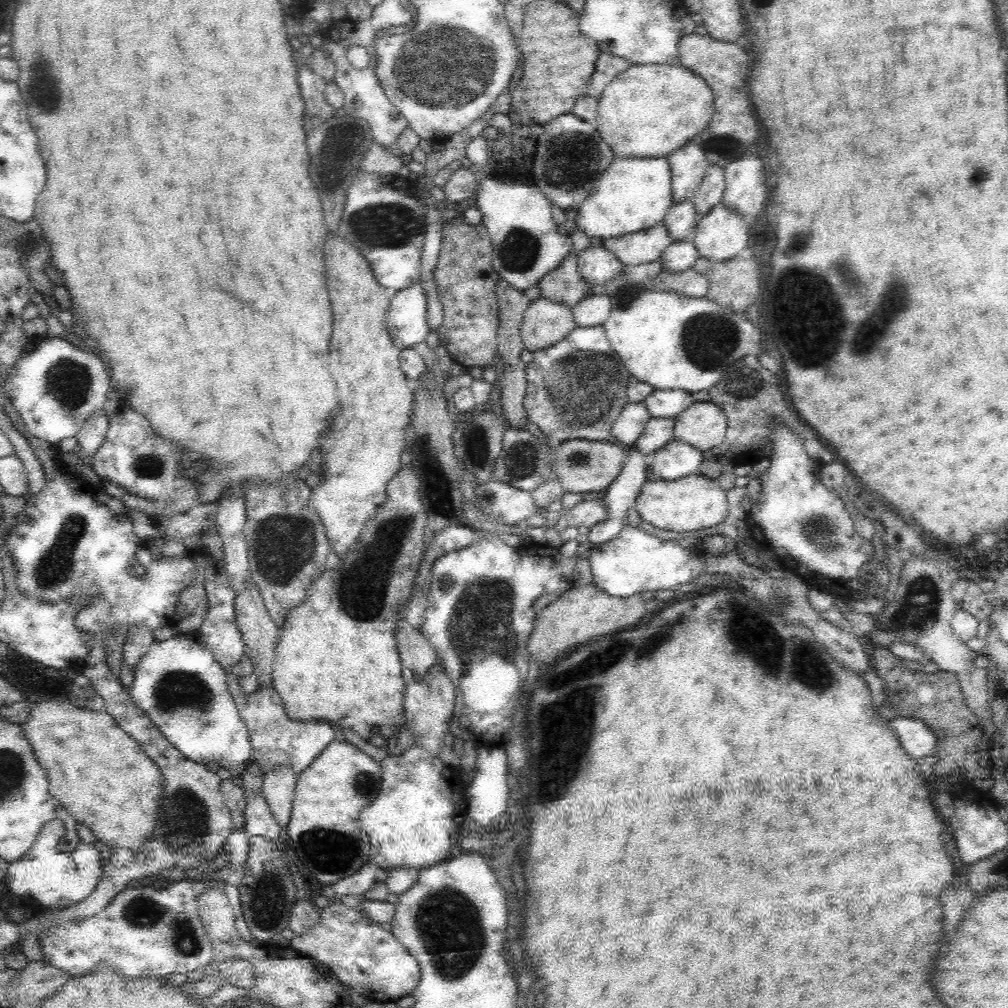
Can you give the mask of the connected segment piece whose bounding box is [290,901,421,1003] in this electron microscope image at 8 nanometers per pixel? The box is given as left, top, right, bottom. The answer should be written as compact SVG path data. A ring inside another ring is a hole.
M340 901L320 908L318 922L306 934L300 934L290 940L290 946L301 955L318 960L320 965L337 978L344 987L356 989L370 1000L384 1003L390 1000L396 1002L398 998L410 995L420 982L421 970L416 957L412 957L390 931L370 919L363 909L344 906Z

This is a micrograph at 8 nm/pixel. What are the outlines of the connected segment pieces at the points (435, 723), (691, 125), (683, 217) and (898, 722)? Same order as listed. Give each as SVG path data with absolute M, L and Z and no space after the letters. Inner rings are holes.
M440 662L434 663L419 681L412 681L405 692L404 710L415 744L423 746L430 754L438 755L444 746L444 734L455 707L456 691L453 680L443 670ZM445 732L445 733L444 733Z
M633 64L608 84L599 100L594 128L618 158L667 157L707 128L715 111L713 90L708 83L681 64Z
M688 198L673 203L662 223L668 229L673 241L693 242L693 230L699 218L700 214L696 212L694 203Z
M896 717L890 720L896 730L904 751L912 758L926 758L936 748L936 735L924 721L910 717Z

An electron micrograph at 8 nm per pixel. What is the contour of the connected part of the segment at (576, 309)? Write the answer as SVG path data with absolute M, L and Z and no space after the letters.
M606 294L587 296L572 307L572 312L577 326L603 325L611 312L611 300Z

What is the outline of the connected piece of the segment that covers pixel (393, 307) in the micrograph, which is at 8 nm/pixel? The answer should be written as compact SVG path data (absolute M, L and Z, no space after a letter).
M421 281L392 293L387 312L387 332L394 345L417 348L431 332L427 321L428 299Z

